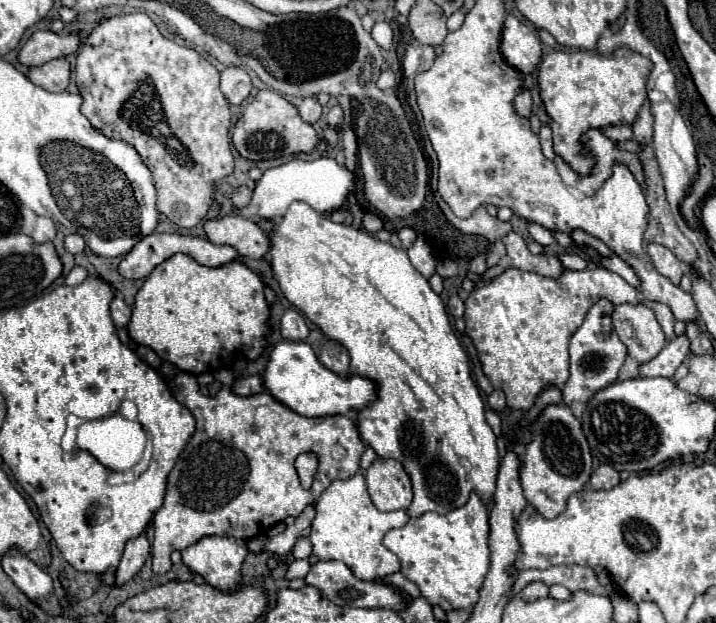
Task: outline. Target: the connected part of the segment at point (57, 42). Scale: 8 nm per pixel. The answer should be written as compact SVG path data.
M36 30L18 52L18 62L24 66L42 66L56 58L66 58L80 46L76 34L54 34Z

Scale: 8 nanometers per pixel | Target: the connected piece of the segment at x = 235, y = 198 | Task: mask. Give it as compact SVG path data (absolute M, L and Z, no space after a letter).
M246 186L236 188L236 190L234 190L234 194L232 194L232 206L234 206L236 210L240 210L240 208L248 206L248 204L250 204L250 200L252 200L252 190L250 190L250 188L246 188Z

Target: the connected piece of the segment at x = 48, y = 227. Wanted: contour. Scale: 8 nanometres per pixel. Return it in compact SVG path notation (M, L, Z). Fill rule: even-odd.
M38 218L36 230L32 232L32 240L38 244L44 244L44 242L52 242L54 236L56 236L54 222L50 218Z

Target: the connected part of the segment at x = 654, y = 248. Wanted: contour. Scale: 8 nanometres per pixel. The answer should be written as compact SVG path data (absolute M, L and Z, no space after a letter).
M648 242L648 244L646 244L646 252L648 252L648 256L652 258L654 268L656 268L662 276L670 278L674 284L680 284L680 278L684 276L684 264L682 264L666 246Z

